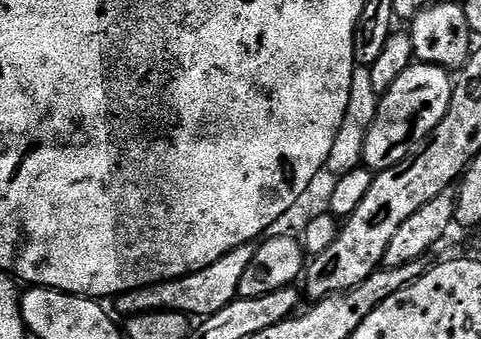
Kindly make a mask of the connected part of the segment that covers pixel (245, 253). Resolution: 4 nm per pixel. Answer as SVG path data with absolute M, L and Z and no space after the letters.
M244 244L231 254L223 254L219 262L211 262L202 272L190 276L181 276L178 280L166 280L163 284L148 284L145 288L136 288L133 292L125 292L116 297L116 311L122 312L125 318L138 316L144 312L183 312L190 318L204 318L223 310L232 300L238 299L237 291L243 273L247 270L251 258L255 258L257 244Z

